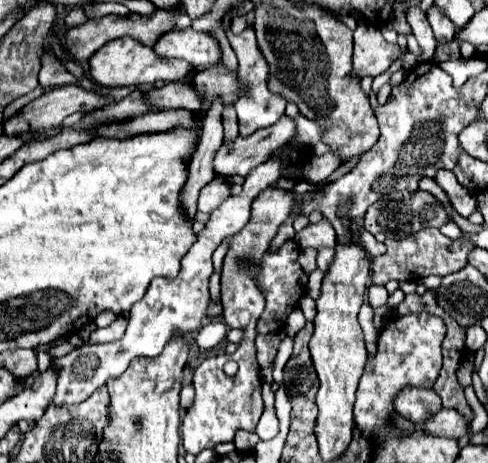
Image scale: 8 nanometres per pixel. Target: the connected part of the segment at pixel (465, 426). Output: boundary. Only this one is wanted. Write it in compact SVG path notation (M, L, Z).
M442 409L438 415L434 415L434 419L428 419L428 423L424 423L422 429L432 435L460 439L470 433L470 423L456 409Z

